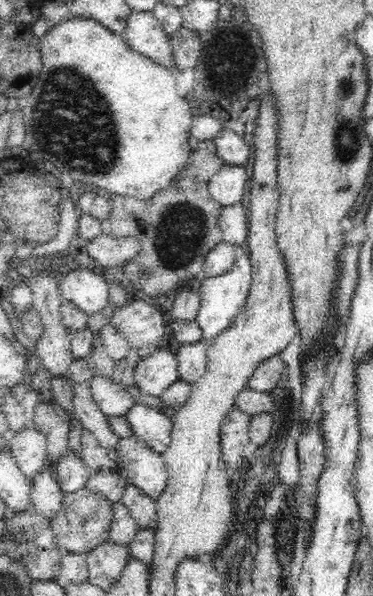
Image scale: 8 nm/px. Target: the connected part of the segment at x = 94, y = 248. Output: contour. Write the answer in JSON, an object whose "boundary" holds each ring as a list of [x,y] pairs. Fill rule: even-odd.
{"boundary":[[[99,234],[95,241],[87,243],[89,257],[97,262],[97,266],[117,270],[129,259],[137,257],[141,251],[141,243],[133,237],[113,238],[109,235]]]}

